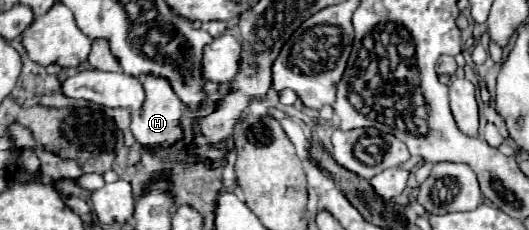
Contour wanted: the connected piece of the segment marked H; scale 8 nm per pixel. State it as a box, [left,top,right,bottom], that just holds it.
[130,75,184,149]

